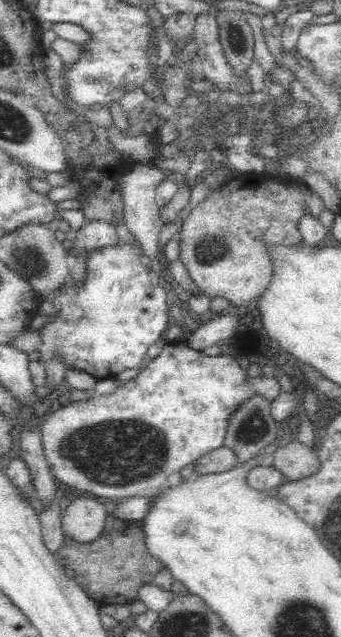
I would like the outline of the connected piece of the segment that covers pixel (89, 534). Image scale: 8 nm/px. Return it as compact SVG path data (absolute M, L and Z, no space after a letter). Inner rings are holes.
M83 496L69 503L61 518L61 529L63 535L88 543L102 535L107 517L107 506L95 497Z

